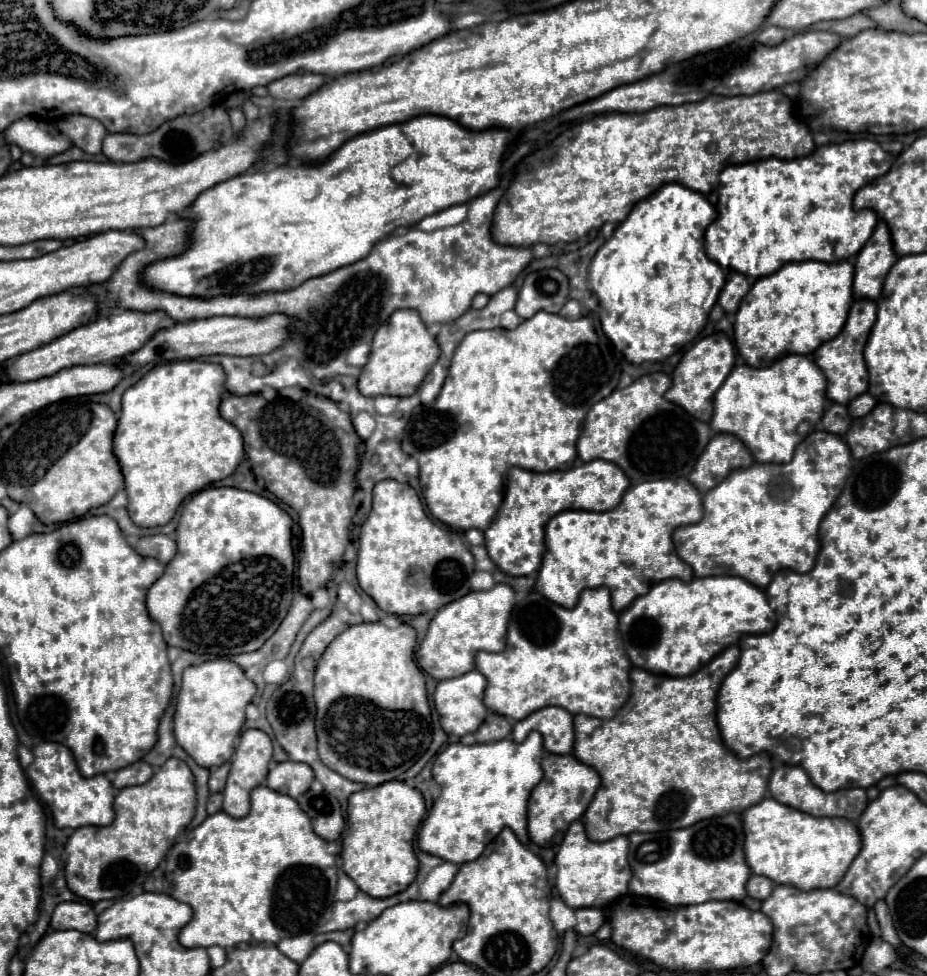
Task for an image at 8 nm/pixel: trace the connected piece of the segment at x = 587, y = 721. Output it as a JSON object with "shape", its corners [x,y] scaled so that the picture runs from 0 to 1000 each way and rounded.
{"shape":[[[787,662],[751,691],[738,695],[706,693],[690,684],[682,684],[680,715],[660,738],[647,738],[630,732],[619,734],[619,775],[628,783],[645,789],[649,797],[649,803],[630,834],[632,855],[639,863],[652,863],[665,857],[677,857],[682,852],[716,852],[740,848],[757,838],[798,834],[824,818],[828,797],[833,793],[831,775],[816,773],[798,779],[781,764],[772,742],[772,711],[783,691],[796,680],[796,674],[798,664]]]}

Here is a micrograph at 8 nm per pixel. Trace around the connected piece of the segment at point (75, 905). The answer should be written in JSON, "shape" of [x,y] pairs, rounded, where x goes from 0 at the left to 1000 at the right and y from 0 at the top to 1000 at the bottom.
{"shape":[[[67,924],[58,932],[54,949],[56,953],[84,953],[99,957],[104,951],[104,936],[93,924]]]}

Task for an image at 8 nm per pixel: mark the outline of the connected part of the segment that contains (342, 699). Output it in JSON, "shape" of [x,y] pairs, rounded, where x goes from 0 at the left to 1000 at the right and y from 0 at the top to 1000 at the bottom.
{"shape":[[[419,629],[405,637],[392,637],[373,643],[356,658],[341,680],[339,717],[341,717],[341,756],[345,779],[380,801],[408,805],[431,797],[464,764],[464,725],[460,701],[447,678],[449,645]]]}

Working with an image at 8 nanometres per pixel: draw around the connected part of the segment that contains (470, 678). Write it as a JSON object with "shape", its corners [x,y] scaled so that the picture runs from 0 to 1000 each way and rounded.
{"shape":[[[509,686],[505,691],[494,693],[494,695],[477,697],[470,703],[468,723],[470,723],[470,730],[475,734],[475,742],[477,742],[481,752],[490,752],[496,756],[501,752],[516,748],[516,744],[522,740],[522,734],[524,734],[524,725],[520,721],[522,705],[524,705],[524,695],[516,686]]]}

